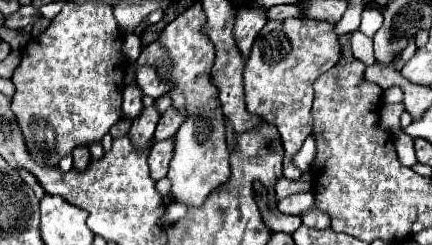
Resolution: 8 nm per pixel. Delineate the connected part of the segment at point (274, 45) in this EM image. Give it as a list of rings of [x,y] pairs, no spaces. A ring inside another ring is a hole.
[[[292,17],[282,23],[268,21],[254,41],[244,67],[246,109],[276,125],[284,145],[282,173],[286,179],[300,179],[300,169],[292,163],[304,139],[312,133],[312,83],[340,61],[340,43],[334,25],[308,17]]]

